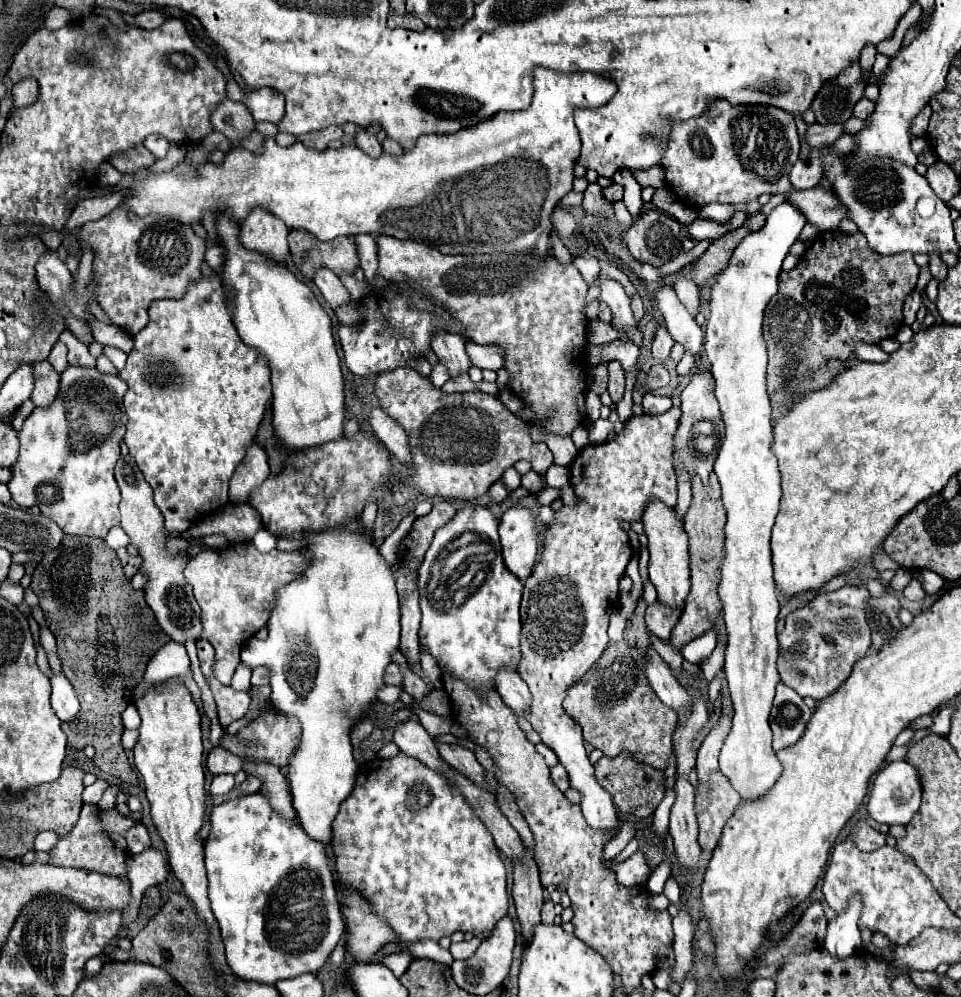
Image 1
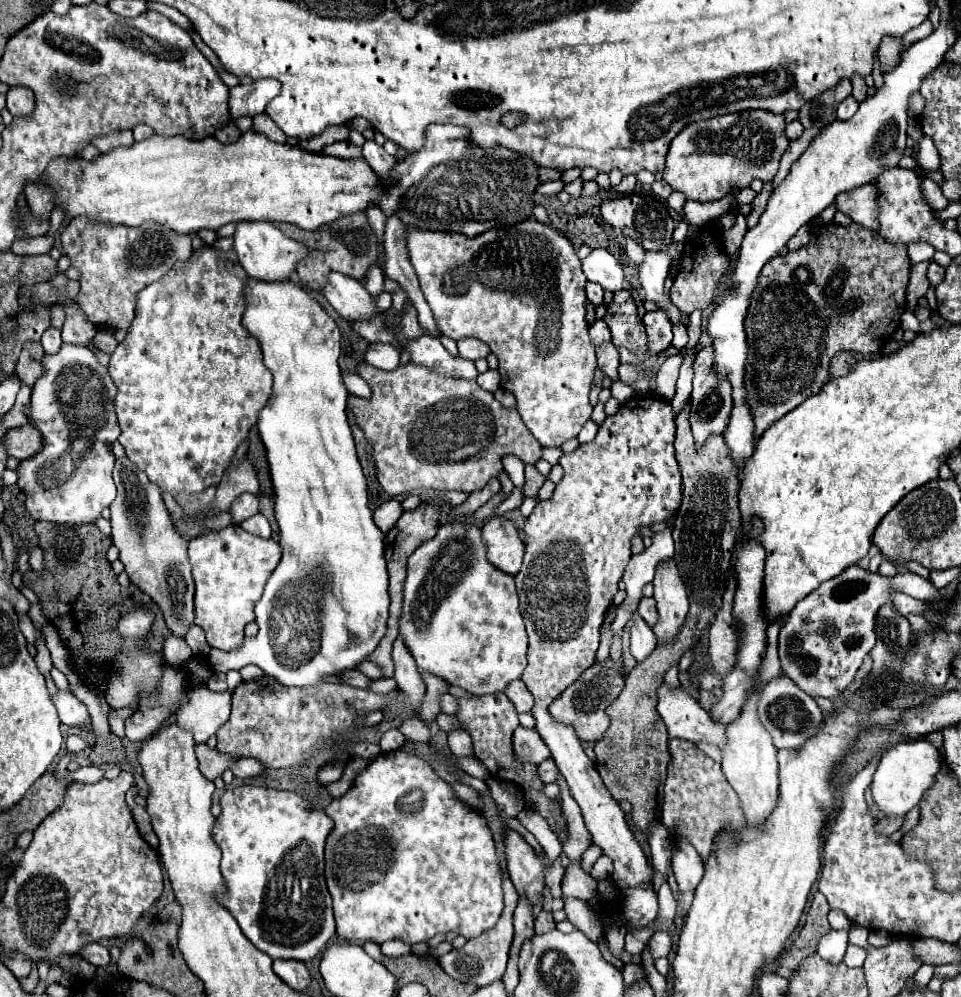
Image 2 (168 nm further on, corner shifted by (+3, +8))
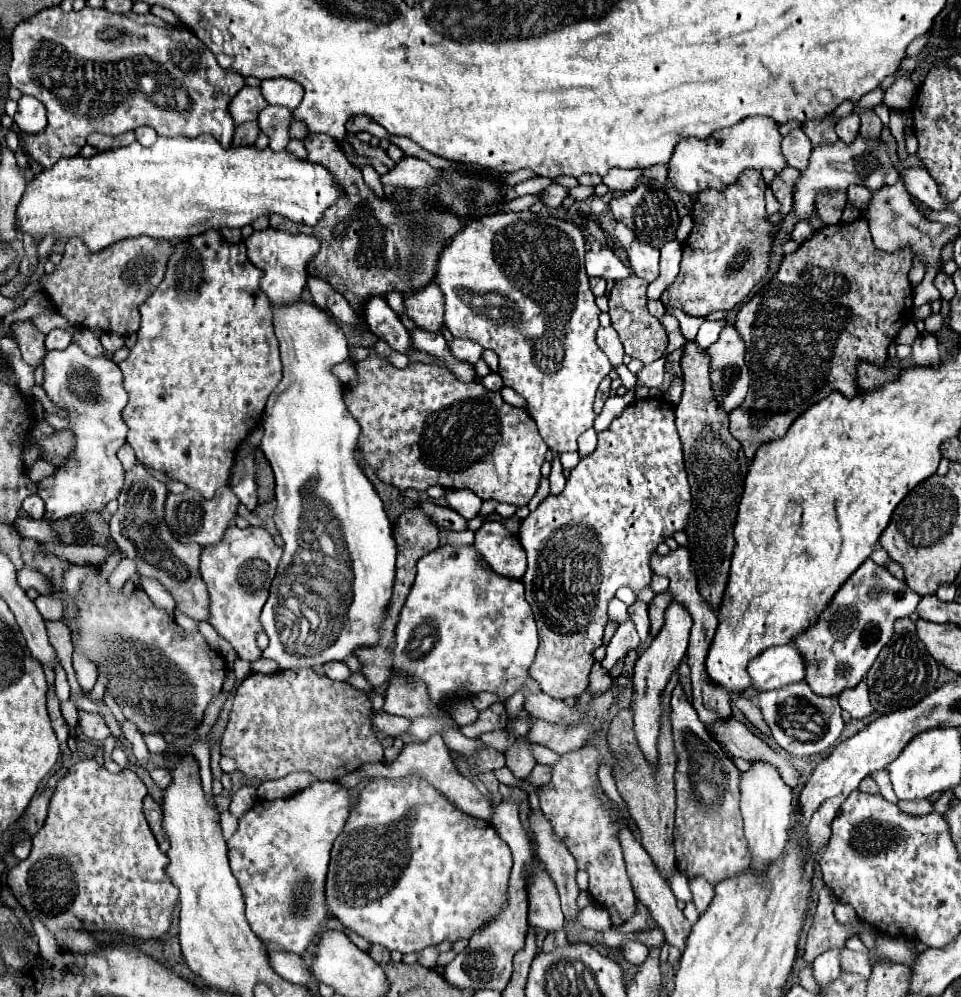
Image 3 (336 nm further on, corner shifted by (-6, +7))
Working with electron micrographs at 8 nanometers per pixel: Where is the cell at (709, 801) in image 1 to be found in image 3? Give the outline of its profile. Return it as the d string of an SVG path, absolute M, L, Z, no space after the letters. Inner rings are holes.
M682 686L672 692L672 730L676 748L676 868L682 876L702 876L710 884L738 876L750 868L750 854L742 830L740 814L740 770L724 754L722 746L710 738L706 726L700 722L694 706L686 700Z

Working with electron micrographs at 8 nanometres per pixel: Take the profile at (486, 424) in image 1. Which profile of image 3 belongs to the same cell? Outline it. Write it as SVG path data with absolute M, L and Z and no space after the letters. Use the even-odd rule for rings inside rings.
M370 352L368 358L356 362L356 374L356 384L344 386L344 404L348 402L350 414L362 426L358 448L382 482L396 486L401 492L406 488L426 491L434 484L452 490L468 488L482 500L514 506L526 506L532 500L542 478L540 468L548 446L524 408L514 408L502 400L500 392L486 390L478 380L462 382L436 364L410 362L400 370L386 358Z

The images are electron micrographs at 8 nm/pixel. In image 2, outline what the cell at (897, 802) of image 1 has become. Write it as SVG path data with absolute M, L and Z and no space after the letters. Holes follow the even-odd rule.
M917 739L917 741L895 743L883 753L879 767L873 775L871 783L873 801L887 817L905 817L919 803L923 791L935 781L935 773L939 771L939 767L941 767L941 755L931 745L931 741Z

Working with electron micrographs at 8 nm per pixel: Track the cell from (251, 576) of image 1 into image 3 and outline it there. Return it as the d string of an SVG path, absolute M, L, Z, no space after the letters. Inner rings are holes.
M230 526L224 538L216 546L208 546L200 556L200 572L210 592L210 624L226 638L242 660L254 662L262 656L256 644L256 636L262 630L260 612L268 598L270 582L276 574L282 548L278 548L272 536L258 526L240 530Z

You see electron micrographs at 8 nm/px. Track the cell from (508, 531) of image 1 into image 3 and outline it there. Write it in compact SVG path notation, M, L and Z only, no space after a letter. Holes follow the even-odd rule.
M484 522L476 530L474 548L496 574L516 580L524 576L526 552L500 522Z

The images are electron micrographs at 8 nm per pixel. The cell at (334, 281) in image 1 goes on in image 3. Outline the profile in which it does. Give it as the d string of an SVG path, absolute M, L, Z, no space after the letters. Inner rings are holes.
M378 296L370 298L368 304L364 306L364 312L366 312L366 324L370 332L376 334L380 340L388 342L392 350L402 354L408 354L410 350L414 350L412 336L408 334L398 314L386 304L384 298L378 298Z

